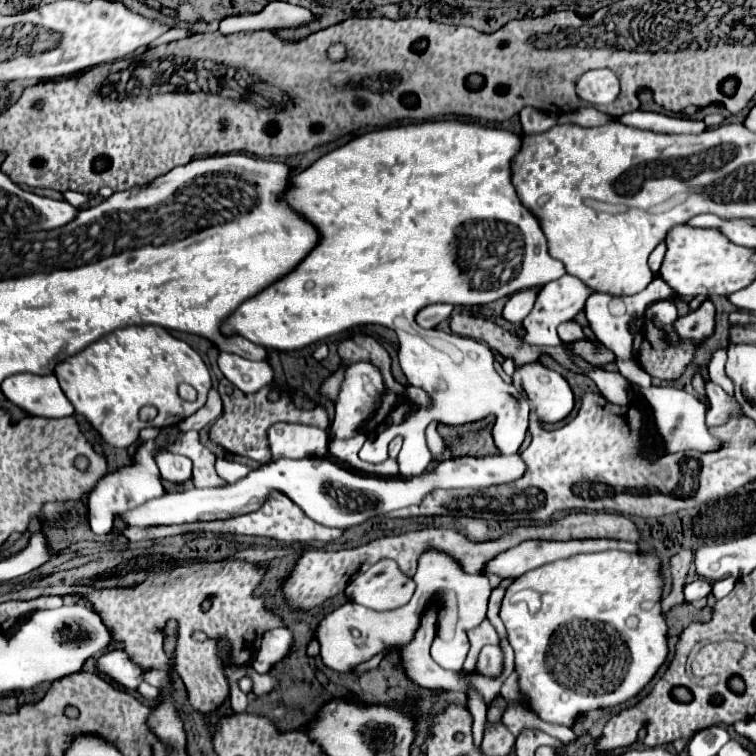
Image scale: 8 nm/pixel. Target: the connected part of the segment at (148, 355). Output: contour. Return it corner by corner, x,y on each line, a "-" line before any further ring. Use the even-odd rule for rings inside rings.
143,325
143,327
127,327
119,329
115,333
109,333
107,337
101,337
99,341
87,345
81,353
71,357
71,361
63,361
63,365
55,367
55,377
59,379
59,385
67,399
73,403
75,411
83,415
93,429
101,435
101,439
113,447
131,447
137,443
139,431
147,427
147,423
139,421
139,409
145,405
157,407
157,417
153,419
153,427
173,427
193,415
197,409
201,409
207,401
207,393
211,389
211,375
203,359
195,349
191,349
185,341
173,337
167,329
155,327
155,325
-
181,383
189,383
197,389
197,401
187,403
177,395
177,387

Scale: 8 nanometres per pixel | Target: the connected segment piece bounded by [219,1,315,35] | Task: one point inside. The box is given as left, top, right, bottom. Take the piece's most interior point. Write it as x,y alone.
277,14

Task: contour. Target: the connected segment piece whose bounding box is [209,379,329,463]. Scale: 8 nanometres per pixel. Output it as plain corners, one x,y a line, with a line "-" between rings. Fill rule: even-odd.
221,379
219,383
219,395
223,399
223,415
213,423
213,427
209,429
209,439
217,445
221,445
227,453
233,455
243,455
249,457
257,463
267,463
269,461
269,443
267,443
267,429
275,423
303,423
303,425
315,425
315,427
329,427
329,415
327,411
317,405
311,411
303,411
297,409
293,405
291,393
287,389
277,387
277,383
271,383
267,387
263,387
261,391
253,393
253,395
245,395
243,391
235,389
235,385
231,385
227,379
-
277,391
279,399
271,401
269,393

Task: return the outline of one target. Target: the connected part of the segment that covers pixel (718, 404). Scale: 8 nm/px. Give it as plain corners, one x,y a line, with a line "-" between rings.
705,383
707,399
709,399
709,411
707,411
707,425
717,427
725,425
731,417
741,417
743,409
739,401
731,395
727,395
719,385
715,383

